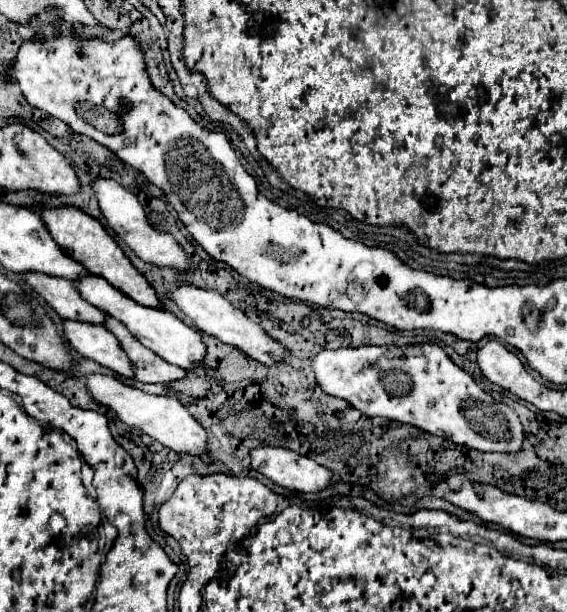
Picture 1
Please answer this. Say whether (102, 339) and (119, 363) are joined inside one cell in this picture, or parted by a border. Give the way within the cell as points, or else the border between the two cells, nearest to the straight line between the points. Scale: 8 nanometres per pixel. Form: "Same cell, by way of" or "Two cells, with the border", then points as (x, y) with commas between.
Same cell, by way of (112, 351)

